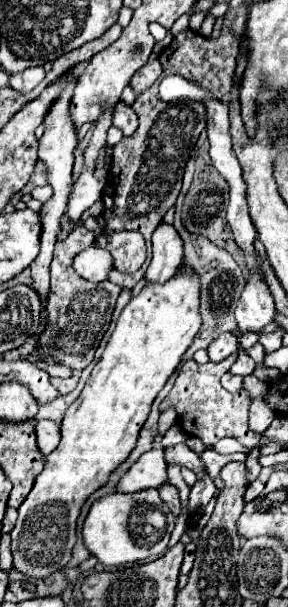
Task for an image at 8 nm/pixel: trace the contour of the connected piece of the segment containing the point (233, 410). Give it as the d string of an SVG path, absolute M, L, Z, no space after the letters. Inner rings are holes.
M232 355L220 363L210 361L204 365L198 365L194 359L184 361L172 391L168 393L168 397L160 405L160 411L174 407L178 411L178 417L180 417L180 427L184 427L184 431L188 435L202 439L202 443L206 443L206 445L216 445L224 437L234 437L246 447L258 445L260 435L248 429L250 394L243 389L231 394L220 385L220 377L232 367L234 361L236 361L236 355Z

